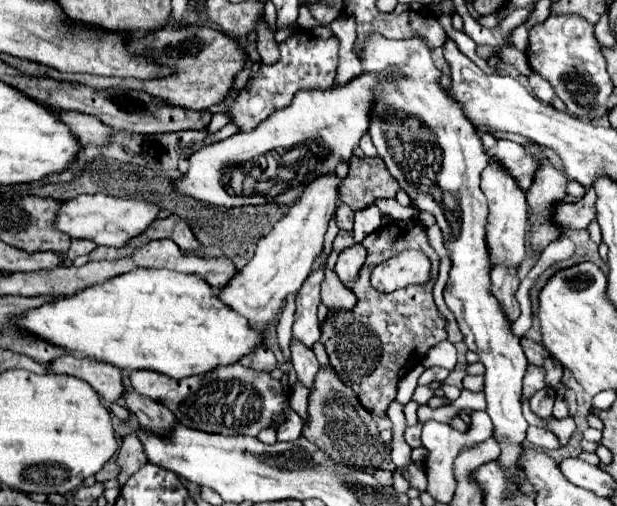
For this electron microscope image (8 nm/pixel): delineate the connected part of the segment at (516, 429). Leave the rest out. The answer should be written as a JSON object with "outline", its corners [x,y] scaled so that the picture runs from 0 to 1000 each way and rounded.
{"outline":[[[606,67],[596,71],[580,115],[587,123],[587,146],[616,146],[629,134],[639,142],[635,162],[616,162],[609,170],[596,265],[648,372],[658,375],[684,419],[703,423],[716,451],[720,482],[733,506],[733,534],[720,589],[746,640],[759,692],[771,696],[788,723],[788,814],[801,834],[801,866],[814,889],[807,917],[820,945],[840,960],[846,874],[853,870],[856,846],[843,802],[846,747],[856,711],[846,696],[843,672],[830,660],[807,593],[794,581],[797,530],[784,474],[791,403],[778,375],[778,344],[791,324],[791,308],[784,304],[771,253],[755,237],[749,213],[723,190],[723,174],[713,166],[716,142],[703,130],[687,79],[629,79]]]}

